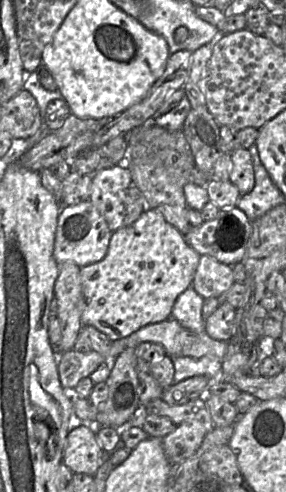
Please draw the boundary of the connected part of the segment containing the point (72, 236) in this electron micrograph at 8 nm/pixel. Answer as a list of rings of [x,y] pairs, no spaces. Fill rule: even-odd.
[[[89,201],[75,206],[62,206],[55,233],[54,257],[58,264],[74,263],[84,267],[97,263],[107,254],[112,231],[99,210]]]

